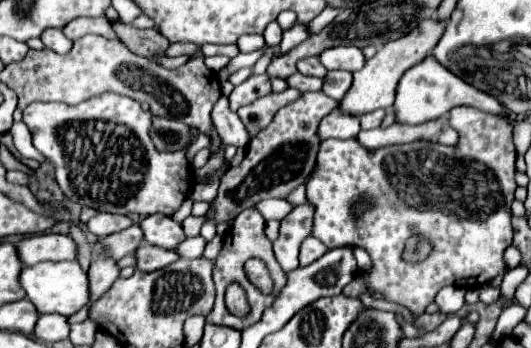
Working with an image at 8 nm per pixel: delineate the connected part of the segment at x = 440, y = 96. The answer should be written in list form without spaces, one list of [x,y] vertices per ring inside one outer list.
[[[428,56],[420,64],[412,66],[410,70],[406,70],[406,74],[400,78],[398,90],[396,90],[396,102],[392,104],[392,112],[396,114],[396,124],[416,126],[416,124],[424,124],[428,120],[436,120],[444,114],[448,114],[456,106],[472,106],[472,108],[482,110],[486,114],[498,114],[506,120],[510,118],[510,112],[496,98],[466,84],[456,74],[452,74],[450,70],[440,66],[440,62],[436,62],[432,56]]]

